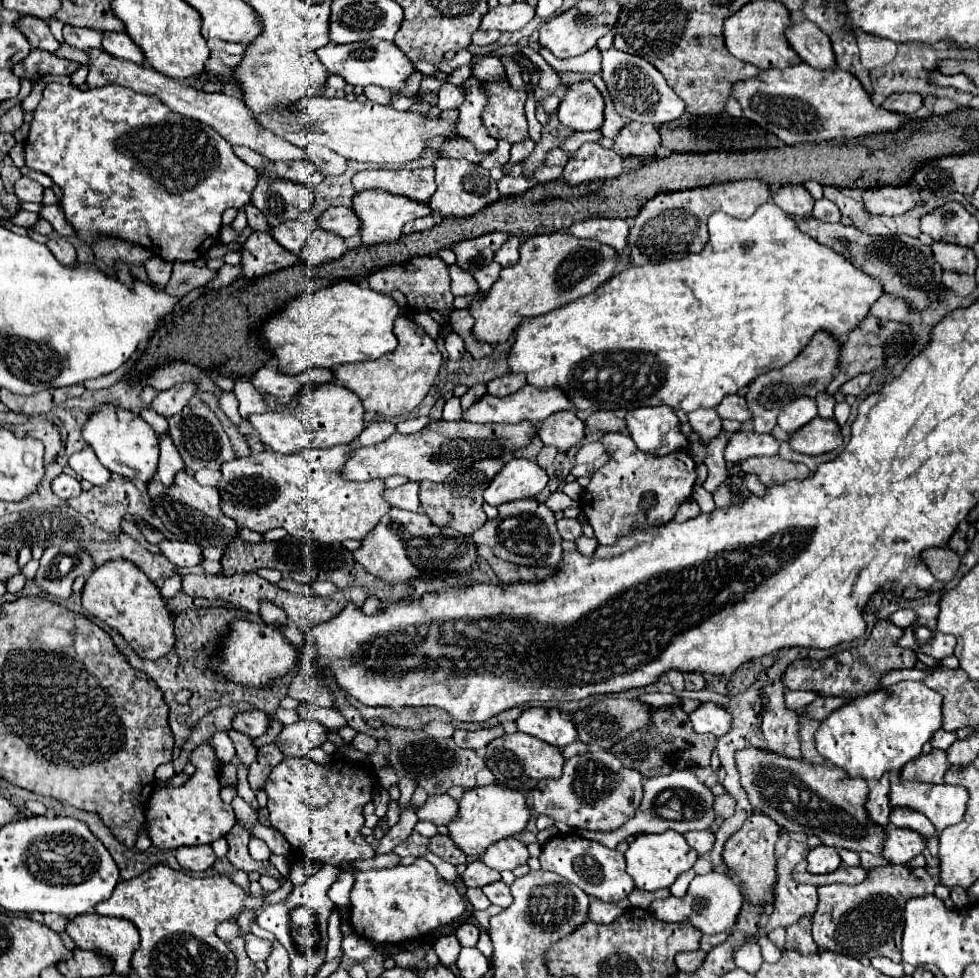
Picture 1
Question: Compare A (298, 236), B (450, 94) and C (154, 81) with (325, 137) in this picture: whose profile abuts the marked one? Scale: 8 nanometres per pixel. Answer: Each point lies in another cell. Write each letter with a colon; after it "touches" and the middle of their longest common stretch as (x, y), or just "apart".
A: apart
B: touches (450, 108)
C: touches (278, 135)

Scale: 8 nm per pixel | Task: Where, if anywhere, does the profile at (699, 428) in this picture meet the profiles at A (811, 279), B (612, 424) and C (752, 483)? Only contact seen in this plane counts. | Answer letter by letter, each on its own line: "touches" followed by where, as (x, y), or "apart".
A: touches (701, 407)
B: apart
C: apart

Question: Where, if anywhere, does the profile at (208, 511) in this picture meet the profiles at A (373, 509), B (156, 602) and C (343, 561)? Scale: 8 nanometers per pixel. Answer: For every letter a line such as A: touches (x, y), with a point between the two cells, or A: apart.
A: touches (222, 510)
B: apart
C: touches (230, 543)

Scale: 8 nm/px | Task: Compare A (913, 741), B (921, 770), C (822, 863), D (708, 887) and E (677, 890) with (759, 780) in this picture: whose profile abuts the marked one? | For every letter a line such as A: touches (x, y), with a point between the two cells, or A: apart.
A: touches (846, 772)
B: apart
C: touches (831, 846)
D: apart
E: apart

